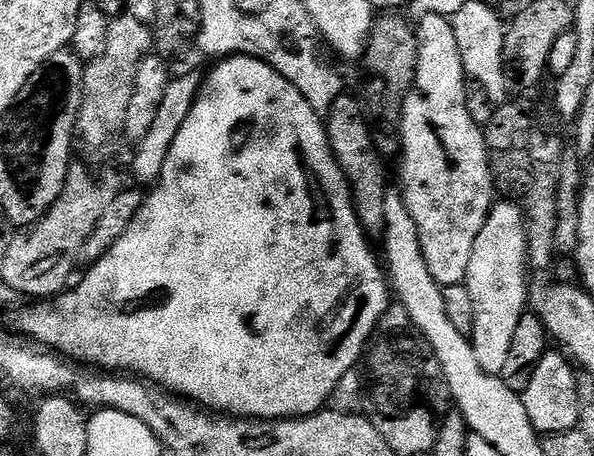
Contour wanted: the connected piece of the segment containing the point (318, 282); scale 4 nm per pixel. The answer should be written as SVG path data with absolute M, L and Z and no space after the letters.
M233 55L217 60L213 65L216 66L209 71L208 78L206 76L203 78L200 91L196 94L196 101L193 102L192 109L186 115L178 135L174 135L174 143L170 143L170 151L166 155L166 163L162 167L158 180L151 186L151 189L153 188L152 194L150 191L145 196L144 205L137 212L136 218L130 223L127 231L117 239L117 242L101 258L87 266L88 274L80 282L78 282L79 280L75 282L75 285L77 284L76 289L74 285L74 287L59 294L53 301L44 299L39 303L29 304L32 305L29 309L22 310L16 317L16 325L21 329L17 330L27 340L43 345L65 357L71 357L73 361L81 362L89 367L95 367L100 371L123 371L129 375L145 378L153 381L161 389L166 389L169 393L176 394L181 399L199 403L209 411L217 409L224 415L232 414L238 417L255 417L257 419L305 417L309 413L319 413L321 409L325 408L329 404L328 396L339 387L340 380L352 368L352 372L357 368L364 352L364 345L368 342L368 337L374 331L378 319L388 310L390 304L390 285L386 280L386 273L382 268L381 262L378 260L378 257L378 262L376 262L376 257L372 254L371 247L368 246L370 244L369 238L358 223L358 215L352 206L352 193L348 189L348 180L345 179L344 173L340 170L338 163L334 159L321 114L316 113L314 107L310 107L310 103L306 103L306 99L298 91L298 87L291 85L278 71L274 71L274 67L270 67L267 63L260 61L256 57Z

